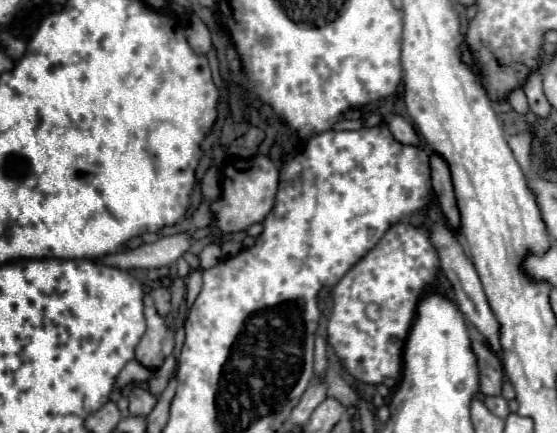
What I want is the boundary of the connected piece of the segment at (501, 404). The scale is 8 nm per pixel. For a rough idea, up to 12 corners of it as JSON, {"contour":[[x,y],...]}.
{"contour":[[485,397],[487,409],[497,417],[507,417],[509,407],[501,397]]}

